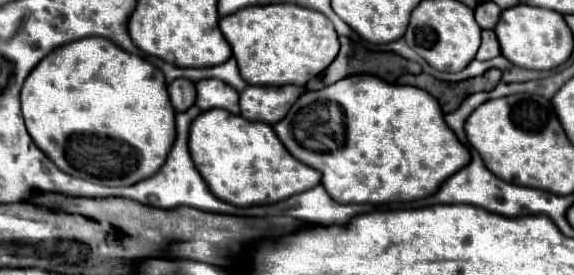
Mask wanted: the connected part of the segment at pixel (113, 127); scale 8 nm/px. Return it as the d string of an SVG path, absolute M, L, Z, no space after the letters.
M90 36L90 38L82 38L82 40L74 40L70 44L64 44L56 50L52 50L26 78L24 88L22 88L22 114L26 120L26 128L28 134L32 136L34 144L48 156L54 160L54 164L76 178L94 182L94 184L102 184L102 186L130 186L138 180L144 180L146 176L152 176L154 172L158 172L158 168L164 164L166 160L166 152L170 152L170 144L174 144L174 136L176 136L176 126L174 126L174 108L170 106L170 98L166 92L166 78L164 72L158 70L154 64L150 64L146 58L130 54L122 48L118 48L114 42L100 38L100 36Z

